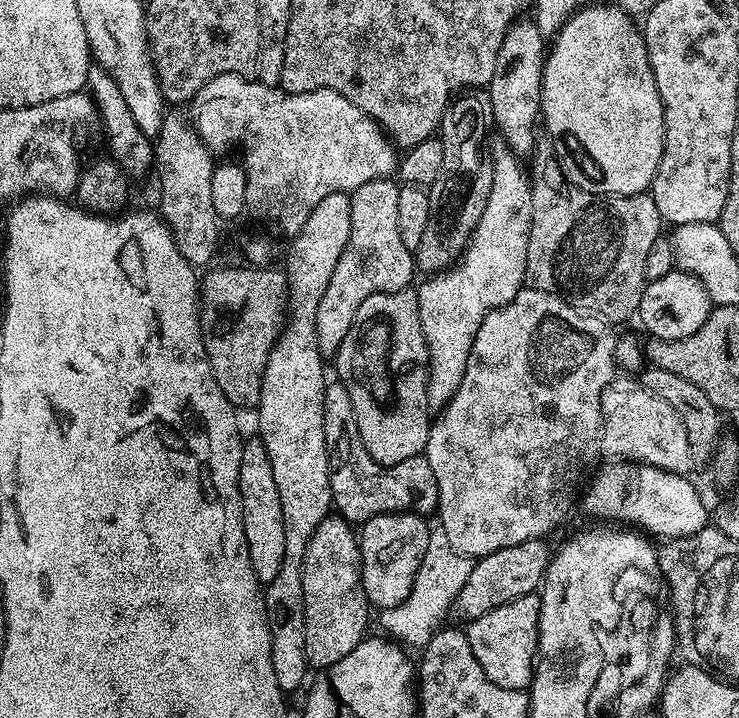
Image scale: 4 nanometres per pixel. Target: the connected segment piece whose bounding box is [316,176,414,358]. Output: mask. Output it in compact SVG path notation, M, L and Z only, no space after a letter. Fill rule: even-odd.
M383 176L362 182L362 186L350 194L350 238L346 250L342 250L342 258L338 258L338 266L334 266L330 286L326 286L322 302L318 302L318 348L326 358L335 357L342 338L346 338L350 330L350 322L354 322L354 314L358 314L358 306L362 306L370 294L397 292L413 283L414 253L406 250L402 234L398 234L399 189L400 184L395 179Z

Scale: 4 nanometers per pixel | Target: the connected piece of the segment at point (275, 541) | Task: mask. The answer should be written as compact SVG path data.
M259 438L243 441L238 486L246 546L250 550L250 566L261 585L267 586L274 582L278 570L282 570L282 558L286 558L286 526L282 522L282 502L278 486L274 483L274 466L270 466L270 454L266 454L266 446Z

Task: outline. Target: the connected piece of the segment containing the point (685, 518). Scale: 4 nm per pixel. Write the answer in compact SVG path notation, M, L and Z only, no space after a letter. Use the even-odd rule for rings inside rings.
M608 462L608 465L593 478L592 485L589 486L588 493L584 496L584 508L592 516L601 516L604 519L601 521L627 522L629 525L635 526L653 537L692 536L709 523L710 508L709 505L704 505L704 500L700 497L699 490L690 481L691 479L688 476L679 476L669 472L667 468L658 468L655 464Z

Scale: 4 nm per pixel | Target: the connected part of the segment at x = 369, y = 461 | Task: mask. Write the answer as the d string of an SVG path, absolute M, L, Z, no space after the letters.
M328 382L324 386L324 397L322 398L322 422L324 423L324 433L326 434L326 446L328 447L328 469L332 471L330 474L330 490L332 491L332 502L335 511L343 516L345 520L353 525L363 525L365 520L371 516L381 516L384 512L415 512L417 514L435 513L438 509L438 482L434 478L434 470L430 470L430 462L424 455L418 455L414 458L406 458L406 462L398 462L394 466L382 466L378 462L374 462L374 458L370 458L368 451L364 449L362 438L358 434L358 422L354 414L354 406L350 406L350 390L346 390L346 386L339 382Z

